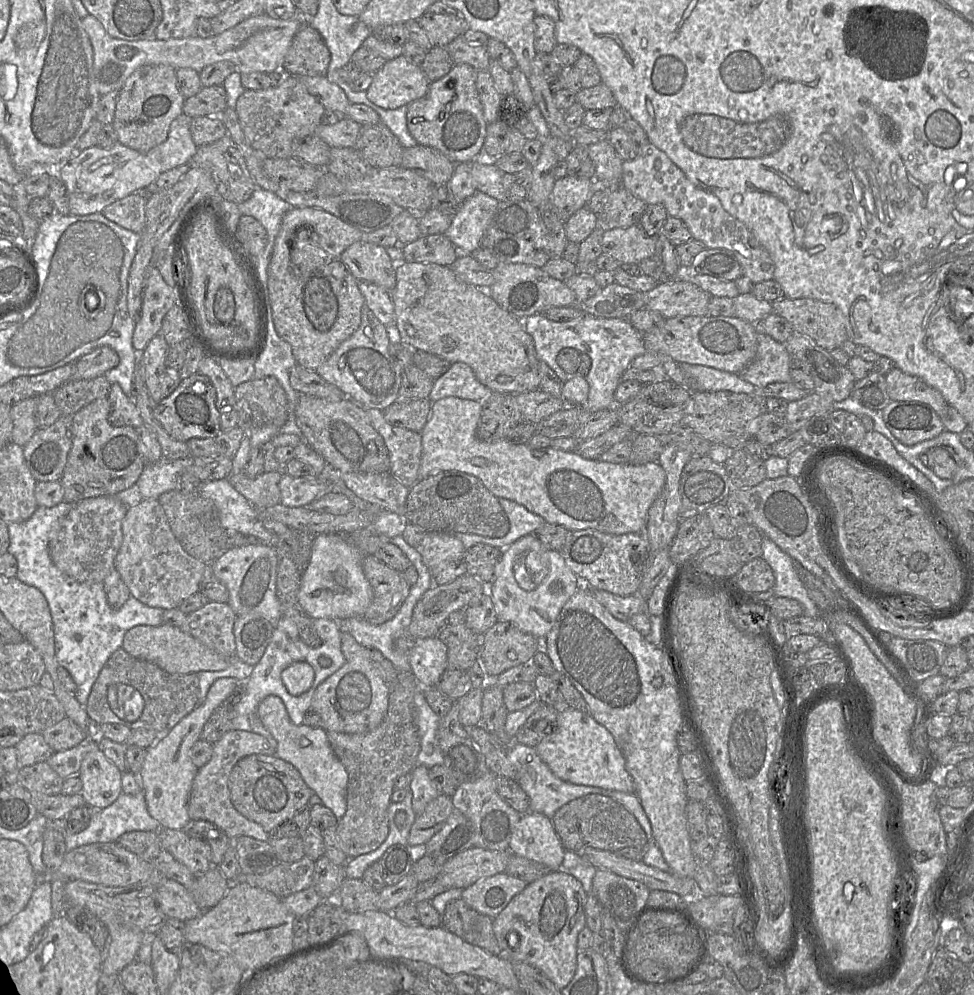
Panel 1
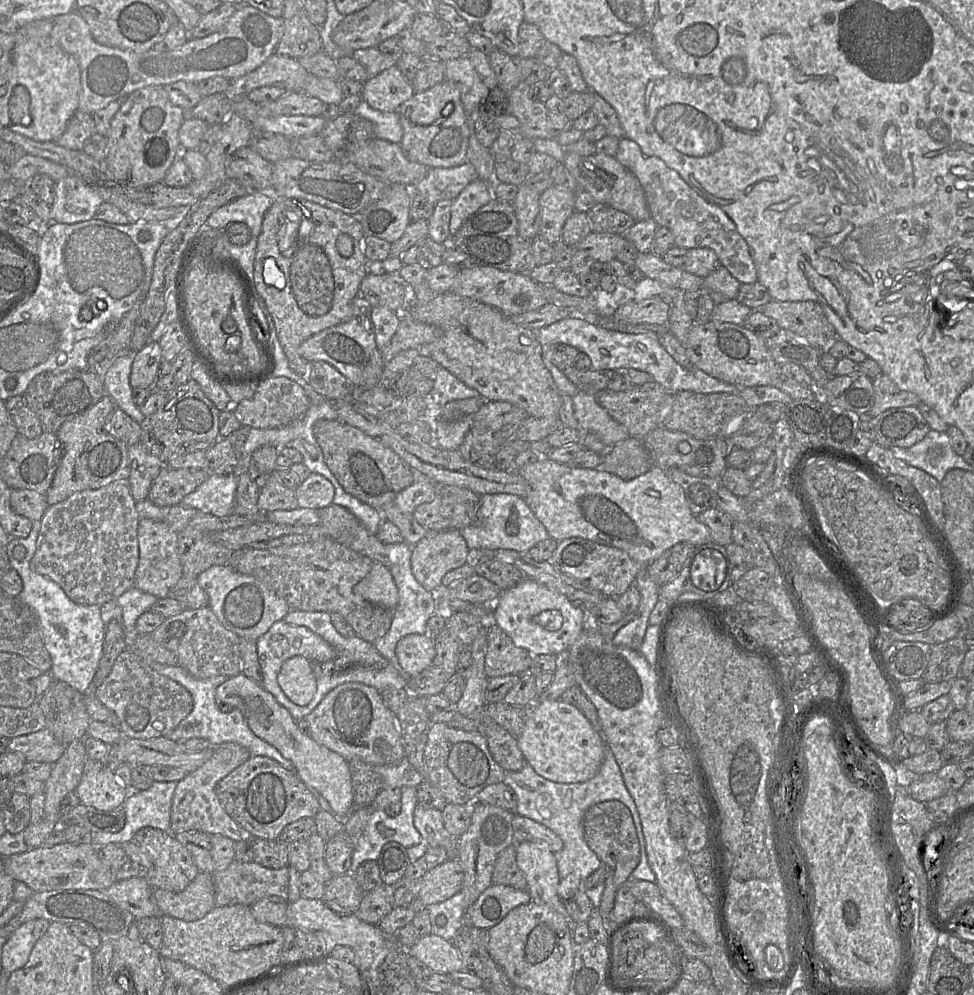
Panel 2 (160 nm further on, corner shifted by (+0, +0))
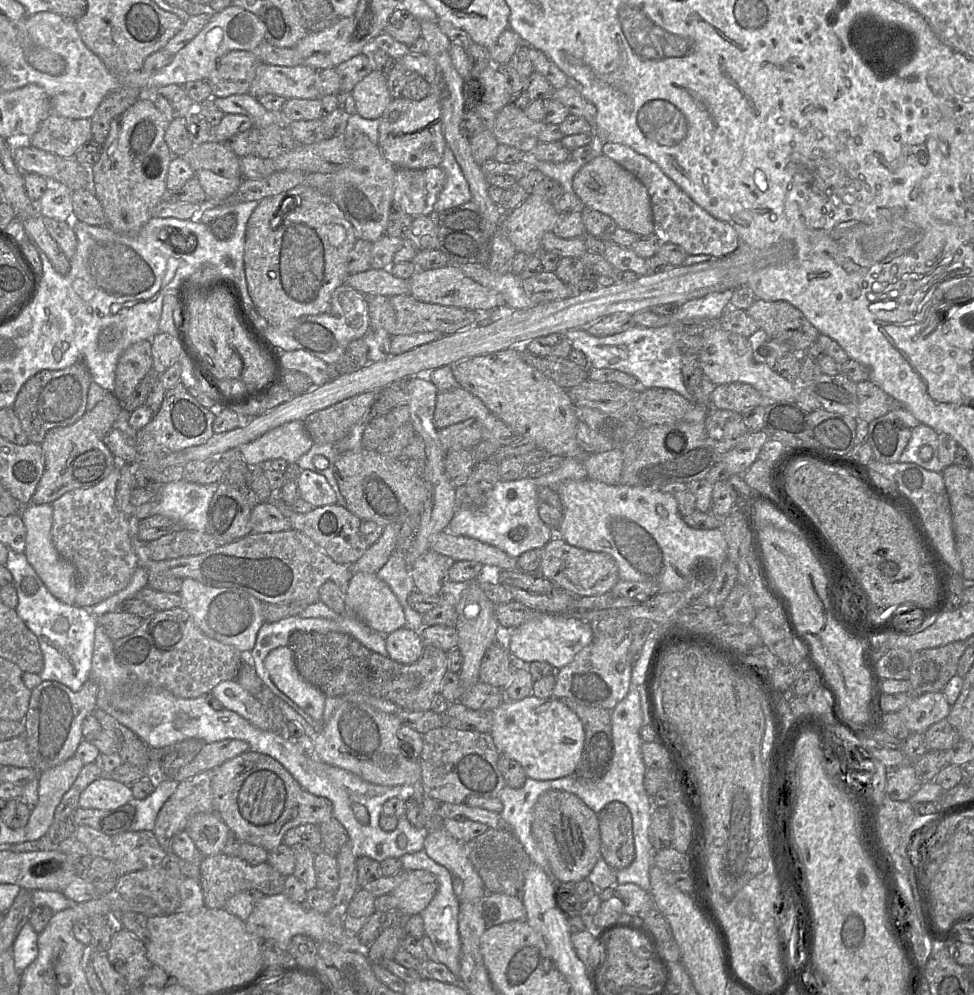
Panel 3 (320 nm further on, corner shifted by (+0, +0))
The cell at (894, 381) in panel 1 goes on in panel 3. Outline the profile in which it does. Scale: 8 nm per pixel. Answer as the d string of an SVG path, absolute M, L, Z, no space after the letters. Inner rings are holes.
M870 380L857 383L858 419L866 422L885 415L894 405L901 405Z

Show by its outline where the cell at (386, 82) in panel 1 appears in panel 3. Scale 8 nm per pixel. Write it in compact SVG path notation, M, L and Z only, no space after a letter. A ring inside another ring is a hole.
M373 70L351 91L356 113L365 119L380 119L393 99L387 87L387 74Z

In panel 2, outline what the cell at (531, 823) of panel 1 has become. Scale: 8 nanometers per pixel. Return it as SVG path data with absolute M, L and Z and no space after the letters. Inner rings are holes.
M523 841L516 844L516 862L520 870L523 872L527 882L527 892L531 897L531 901L537 904L551 906L557 912L562 914L574 937L575 922L568 915L564 901L558 896L558 885L560 877L557 867L557 859L555 853L549 846L543 842Z

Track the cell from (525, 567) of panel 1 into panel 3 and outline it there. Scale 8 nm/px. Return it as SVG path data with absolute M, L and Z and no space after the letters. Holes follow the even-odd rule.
M541 613L517 628L510 631L503 630L503 634L509 634L509 651L516 664L528 665L534 661L544 661L559 670L593 641L595 627L587 621L570 615Z

